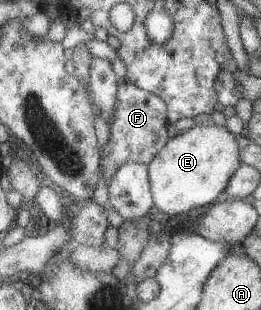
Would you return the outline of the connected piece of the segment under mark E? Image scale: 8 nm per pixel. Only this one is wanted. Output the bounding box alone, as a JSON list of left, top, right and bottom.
[147,125,240,216]

